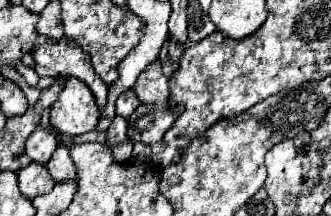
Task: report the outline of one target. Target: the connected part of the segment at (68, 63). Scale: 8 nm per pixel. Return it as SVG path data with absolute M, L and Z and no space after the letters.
M38 36L32 48L32 56L38 76L74 76L94 92L100 110L106 106L108 86L96 76L90 64L90 54L86 54L76 42L70 42L66 36L60 40Z

